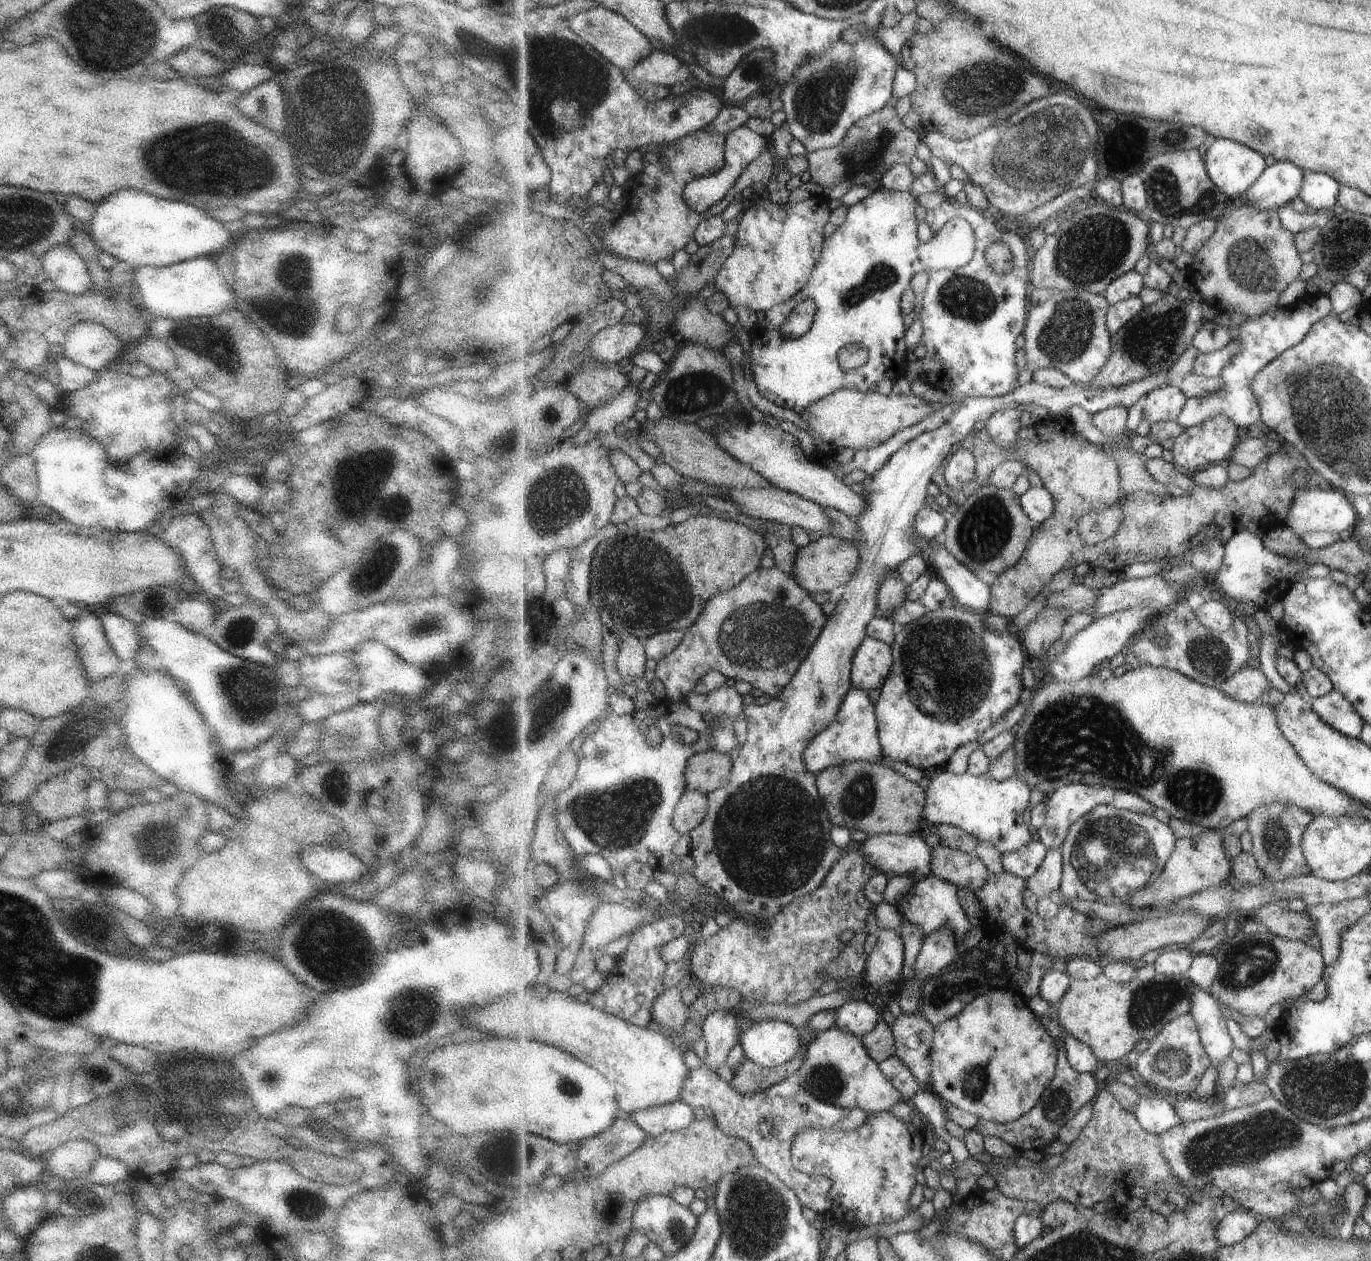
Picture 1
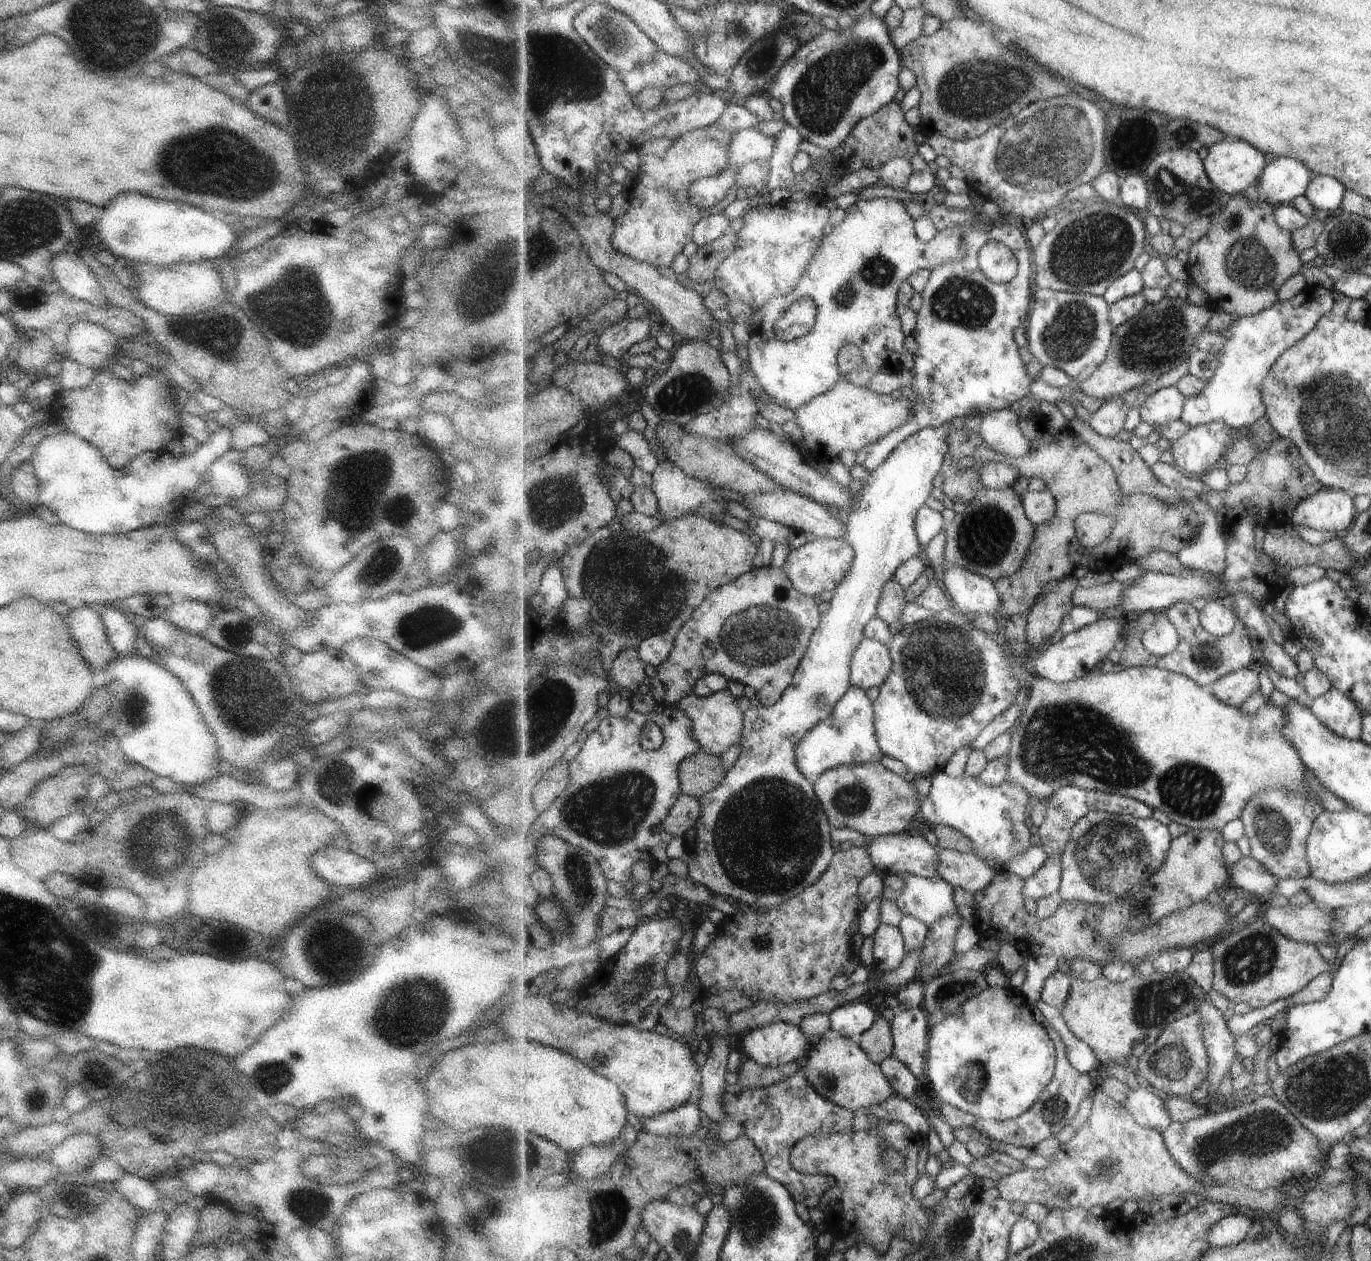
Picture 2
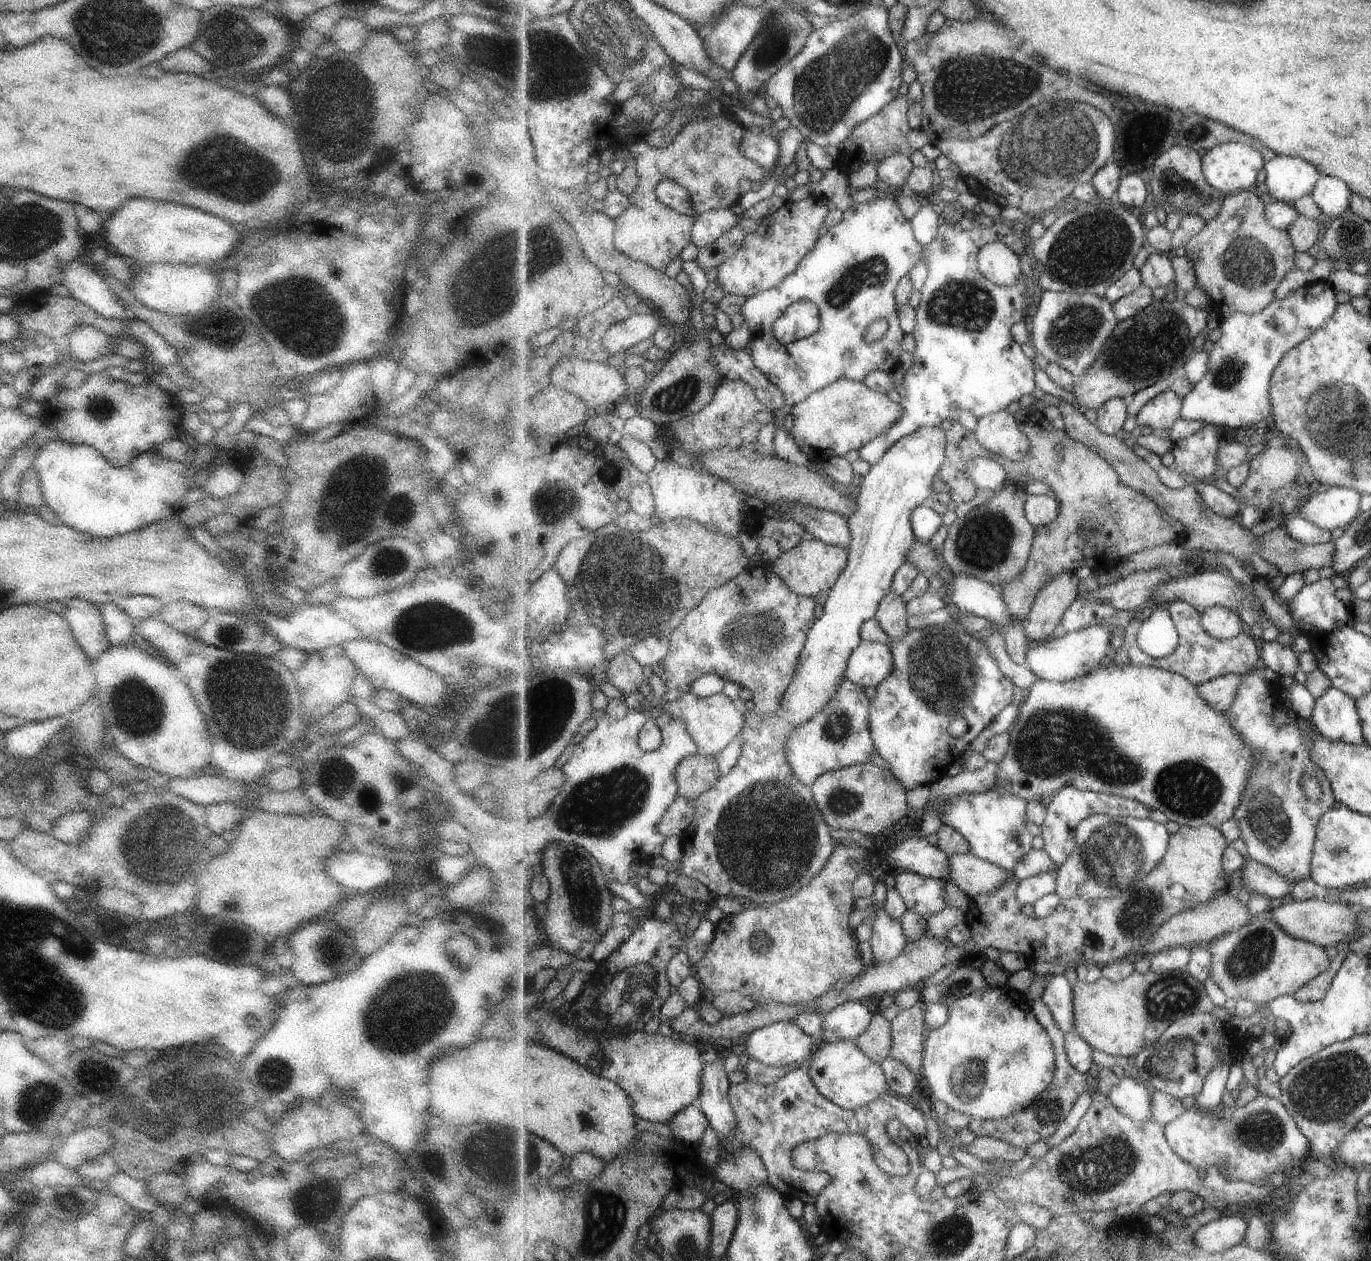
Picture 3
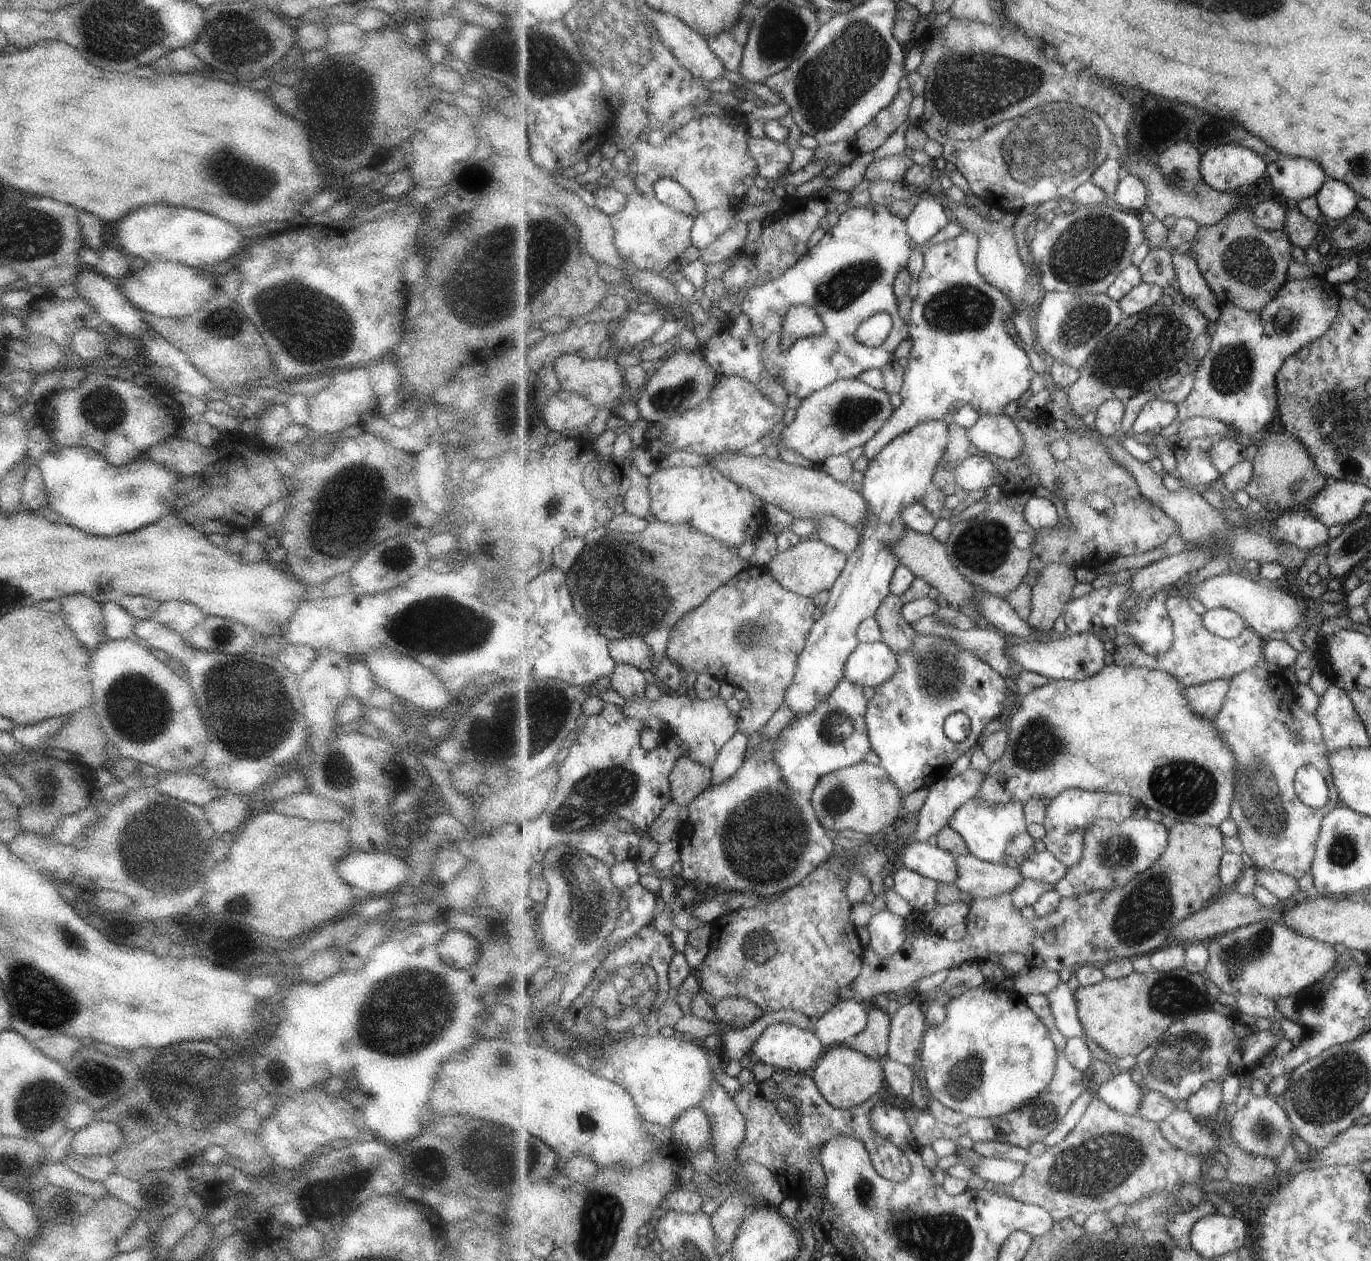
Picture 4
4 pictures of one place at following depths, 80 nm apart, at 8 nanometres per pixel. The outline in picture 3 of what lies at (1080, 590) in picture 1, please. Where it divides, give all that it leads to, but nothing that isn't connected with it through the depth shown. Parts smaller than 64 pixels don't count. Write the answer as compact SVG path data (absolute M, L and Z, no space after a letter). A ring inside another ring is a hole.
M1168 569L1135 571L1125 578L1119 578L1114 583L1101 585L1094 591L1085 593L1084 597L1110 603L1120 611L1133 611L1148 602L1153 589L1169 577L1173 576Z

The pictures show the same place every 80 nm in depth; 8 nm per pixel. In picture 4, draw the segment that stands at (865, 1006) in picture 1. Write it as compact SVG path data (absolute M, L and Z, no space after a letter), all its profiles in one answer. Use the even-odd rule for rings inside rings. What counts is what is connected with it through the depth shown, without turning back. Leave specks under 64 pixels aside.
M843 999L817 1020L814 1031L826 1048L831 1048L861 1035L866 1030L868 1019L869 1013L863 1004L855 999Z

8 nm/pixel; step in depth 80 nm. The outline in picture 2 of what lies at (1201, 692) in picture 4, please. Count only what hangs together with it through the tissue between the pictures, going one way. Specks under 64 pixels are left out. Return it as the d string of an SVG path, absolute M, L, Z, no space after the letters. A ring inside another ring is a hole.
M1246 668L1229 673L1205 688L1228 705L1240 707L1253 693L1259 691L1261 678L1259 672Z

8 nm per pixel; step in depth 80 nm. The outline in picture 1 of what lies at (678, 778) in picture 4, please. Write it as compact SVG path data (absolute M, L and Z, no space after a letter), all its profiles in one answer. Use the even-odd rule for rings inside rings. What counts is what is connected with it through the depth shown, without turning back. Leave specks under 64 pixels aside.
M707 751L690 760L688 788L709 794L730 781L735 759L730 753Z

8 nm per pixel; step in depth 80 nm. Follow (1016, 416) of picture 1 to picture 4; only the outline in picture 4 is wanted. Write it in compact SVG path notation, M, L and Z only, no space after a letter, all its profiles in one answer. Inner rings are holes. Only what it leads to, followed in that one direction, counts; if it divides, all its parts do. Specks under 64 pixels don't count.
M1007 414L983 415L968 430L971 442L984 453L1004 459L1016 459L1025 448L1025 441L1014 417Z

